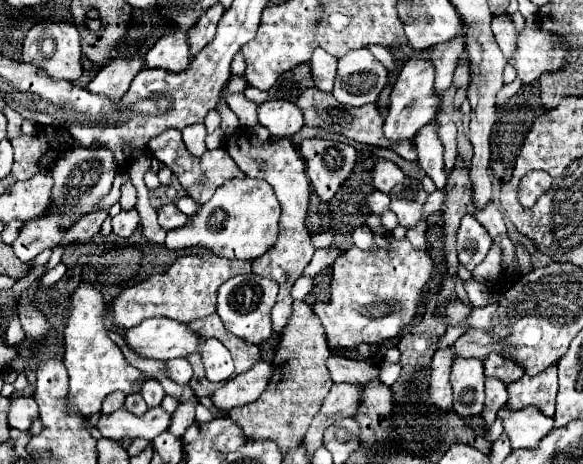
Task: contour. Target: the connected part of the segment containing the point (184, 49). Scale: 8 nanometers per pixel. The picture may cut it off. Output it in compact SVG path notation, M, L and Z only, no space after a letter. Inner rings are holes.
M176 31L170 35L164 35L156 41L156 45L146 55L146 67L150 69L166 69L166 71L182 71L190 63L190 51L186 33Z

